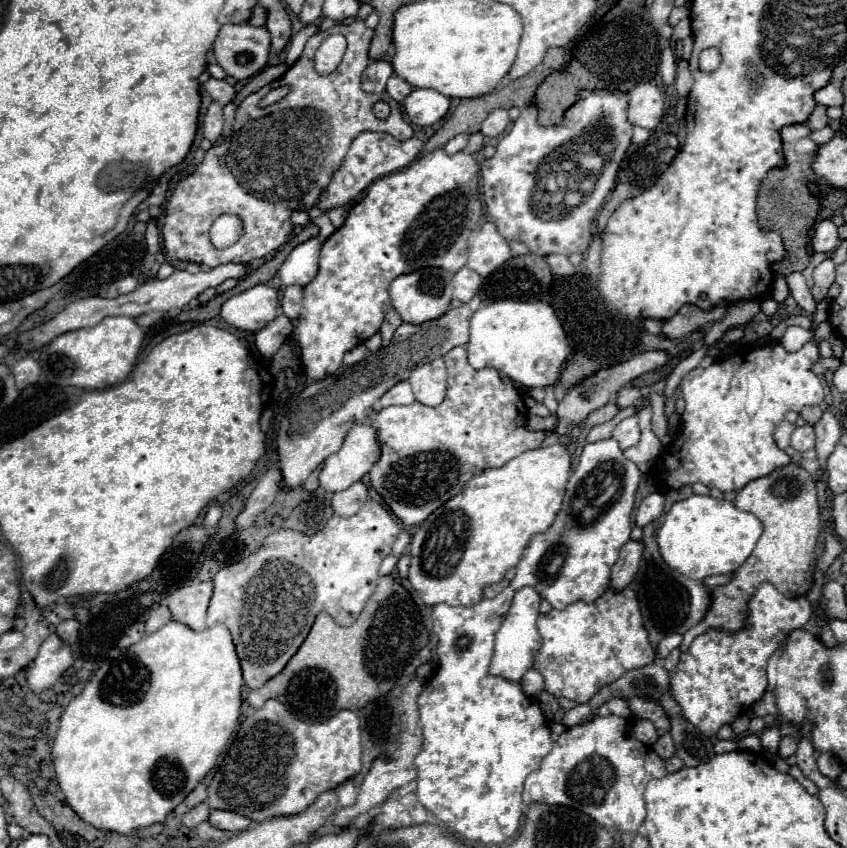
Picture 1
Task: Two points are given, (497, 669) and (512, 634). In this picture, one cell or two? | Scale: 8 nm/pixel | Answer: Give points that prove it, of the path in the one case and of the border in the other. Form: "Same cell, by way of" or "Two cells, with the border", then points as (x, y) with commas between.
Same cell, by way of (501, 652)

